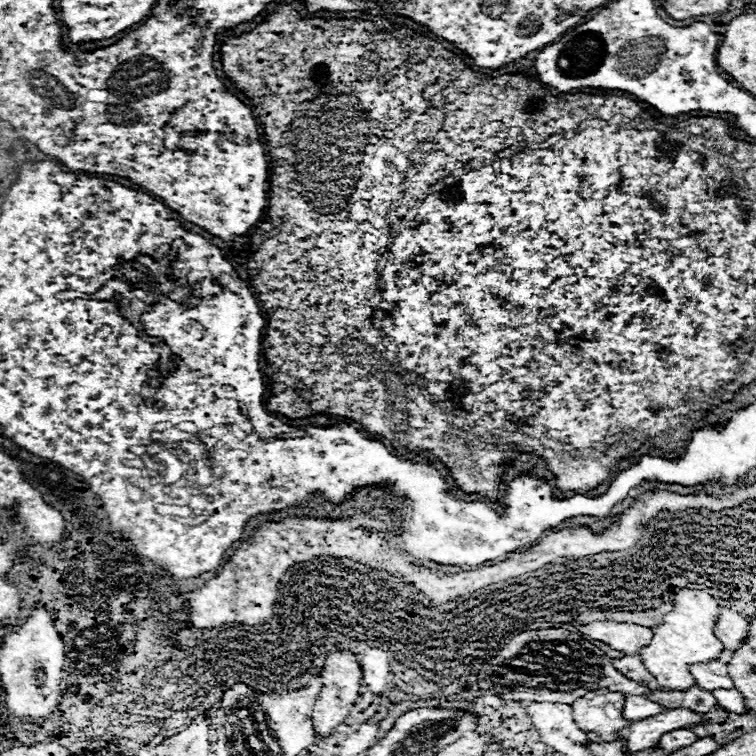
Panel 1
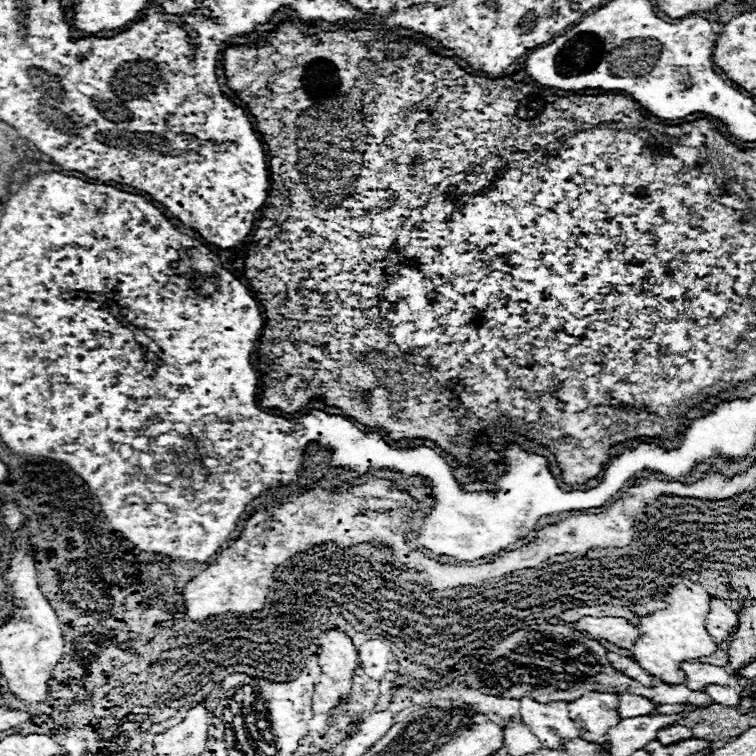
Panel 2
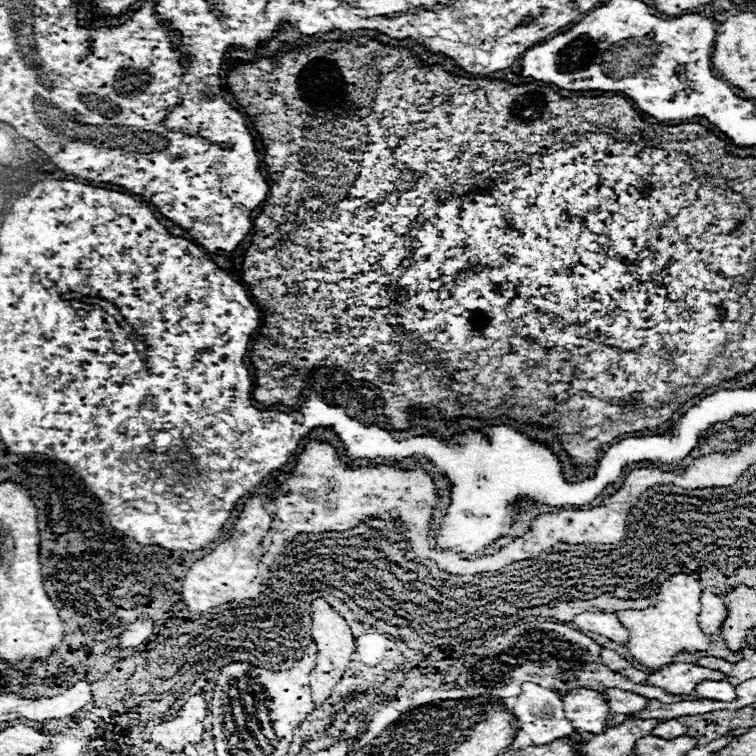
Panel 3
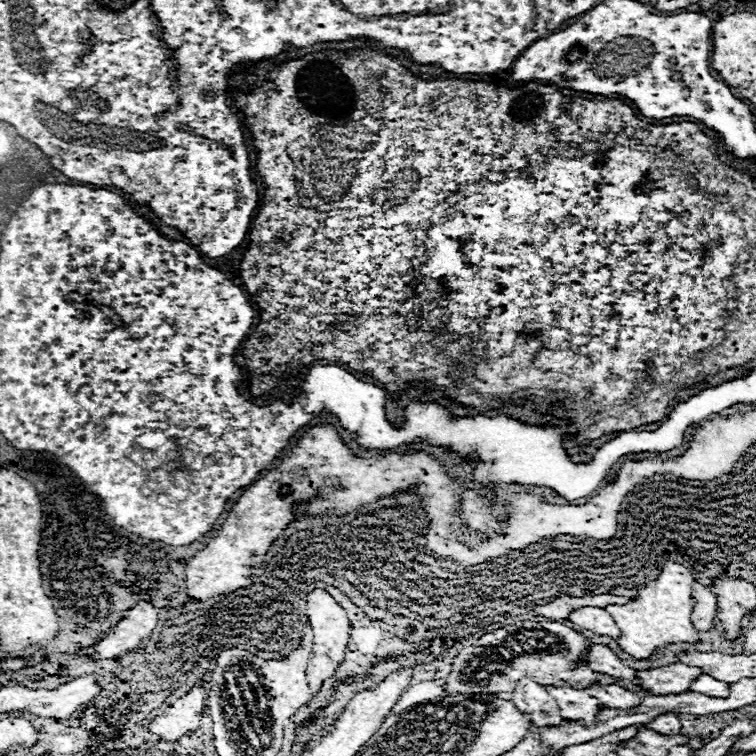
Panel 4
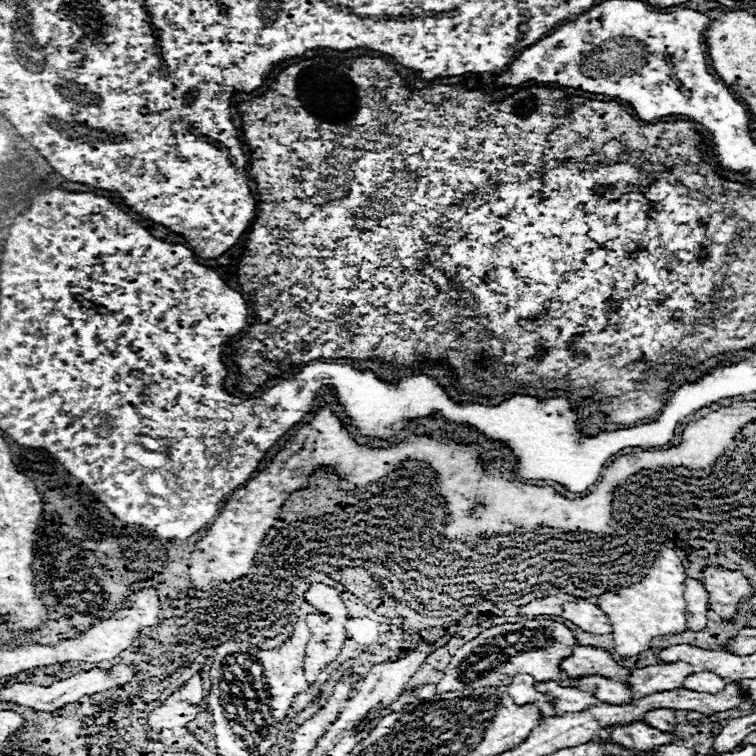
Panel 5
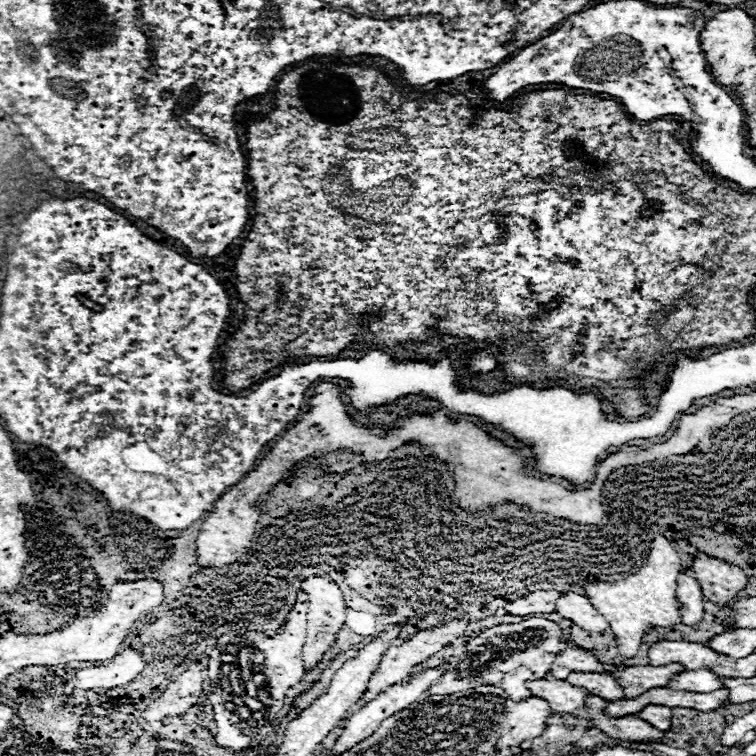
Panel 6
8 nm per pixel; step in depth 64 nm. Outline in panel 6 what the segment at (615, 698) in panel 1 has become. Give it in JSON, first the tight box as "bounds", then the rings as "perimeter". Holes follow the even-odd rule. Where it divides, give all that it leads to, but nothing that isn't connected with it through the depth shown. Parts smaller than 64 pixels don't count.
{"bounds":[528,678,586,712],"perimeter":[[[542,678],[542,680],[528,680],[528,688],[534,696],[544,698],[550,704],[552,712],[574,712],[586,704],[584,688],[576,688],[566,680],[556,678]]]}

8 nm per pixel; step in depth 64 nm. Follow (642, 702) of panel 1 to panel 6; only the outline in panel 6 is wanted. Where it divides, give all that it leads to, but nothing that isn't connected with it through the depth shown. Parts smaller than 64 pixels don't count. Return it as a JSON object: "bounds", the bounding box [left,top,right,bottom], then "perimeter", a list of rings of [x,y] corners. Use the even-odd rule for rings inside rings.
{"bounds":[566,672,624,702],"perimeter":[[[572,672],[566,678],[570,684],[576,684],[580,688],[586,688],[588,692],[594,692],[596,696],[608,700],[608,702],[616,702],[616,700],[624,700],[624,688],[620,684],[616,684],[616,680],[610,674],[598,674],[598,672]]]}

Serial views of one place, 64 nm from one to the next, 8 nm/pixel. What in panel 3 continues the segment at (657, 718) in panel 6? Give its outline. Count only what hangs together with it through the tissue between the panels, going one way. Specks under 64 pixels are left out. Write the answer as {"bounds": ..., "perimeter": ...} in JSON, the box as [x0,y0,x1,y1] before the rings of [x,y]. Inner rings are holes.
{"bounds":[652,720,688,740],"perimeter":[[[666,720],[664,724],[658,724],[652,734],[658,738],[664,738],[664,740],[674,740],[678,736],[686,736],[688,728],[684,728],[678,720]]]}

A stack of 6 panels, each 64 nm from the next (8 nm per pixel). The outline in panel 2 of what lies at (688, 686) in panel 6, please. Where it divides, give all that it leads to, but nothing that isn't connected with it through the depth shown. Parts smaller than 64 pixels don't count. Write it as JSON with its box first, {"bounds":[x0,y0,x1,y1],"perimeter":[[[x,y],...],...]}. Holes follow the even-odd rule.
{"bounds":[704,684,740,708],"perimeter":[[[712,684],[712,688],[704,688],[704,692],[708,692],[708,696],[712,696],[712,700],[716,700],[716,704],[730,706],[730,708],[738,708],[738,704],[740,704],[740,692],[734,686],[720,688],[720,686]]]}

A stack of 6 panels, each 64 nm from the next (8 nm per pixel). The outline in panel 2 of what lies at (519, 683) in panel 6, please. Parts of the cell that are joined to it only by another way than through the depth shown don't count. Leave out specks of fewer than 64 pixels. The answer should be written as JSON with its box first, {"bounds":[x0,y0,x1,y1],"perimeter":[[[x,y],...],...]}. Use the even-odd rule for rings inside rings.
{"bounds":[520,698,580,748],"perimeter":[[[532,698],[520,700],[520,714],[530,732],[538,738],[544,748],[564,748],[564,740],[580,738],[580,730],[568,716],[566,702],[540,704]]]}

